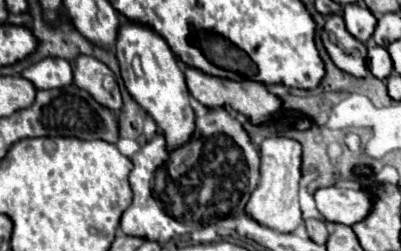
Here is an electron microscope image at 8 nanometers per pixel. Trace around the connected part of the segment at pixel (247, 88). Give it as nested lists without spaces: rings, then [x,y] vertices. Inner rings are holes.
[[[186,68],[184,74],[186,74],[188,92],[190,92],[198,102],[202,102],[202,104],[208,106],[208,108],[228,106],[228,108],[232,108],[232,110],[236,110],[236,112],[246,114],[254,124],[260,124],[260,122],[264,122],[264,120],[274,118],[274,116],[280,114],[282,102],[280,102],[274,94],[270,94],[264,84],[260,84],[260,82],[256,82],[256,80],[240,80],[240,82],[236,82],[236,80],[228,80],[228,78],[210,76],[210,74],[206,74],[206,72],[198,70],[198,68]]]

